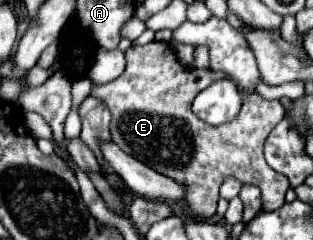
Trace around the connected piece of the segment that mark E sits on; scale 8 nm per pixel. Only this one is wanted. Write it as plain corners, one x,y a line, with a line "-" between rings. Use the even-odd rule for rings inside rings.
159,41
147,43
143,47
131,45
125,51
125,61
127,61
127,65
125,65
125,71
123,71
123,87
119,89
119,79
117,79
117,81
111,81
107,85
93,85
91,95
101,99
109,107
109,111
111,111
111,139
125,153
129,153
131,157
149,165
157,173
185,185
185,189
187,189
185,203
189,207
191,217
203,221
203,219
209,219
209,217
215,215
217,199
219,199
219,187
227,177
235,177
243,185
259,187
265,211
279,209
285,203
285,191
289,189
289,181
287,181
287,177
283,177
281,173
271,169
265,161
265,155
263,155
265,139
269,137
273,127
283,119
283,113
285,113
285,109
279,101
267,101
267,99
259,97
257,93
243,93
238,88
242,96
239,115
231,123
207,125
205,121
199,121
199,117
191,111
191,103
197,97
197,93
201,93
207,85
211,85
211,83
220,79
227,79
225,73
219,73
219,71
213,73
213,71
207,71
207,69
189,71
179,63
171,45
159,43

